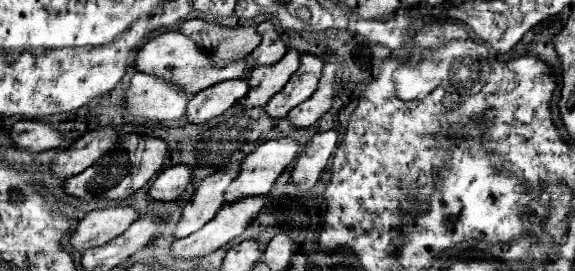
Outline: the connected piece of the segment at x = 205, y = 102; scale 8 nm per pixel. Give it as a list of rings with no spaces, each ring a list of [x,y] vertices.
[[[230,79],[220,81],[200,93],[196,93],[188,107],[186,107],[186,119],[188,123],[206,123],[218,115],[222,115],[226,109],[230,109],[242,95],[248,93],[248,81],[246,79]]]

